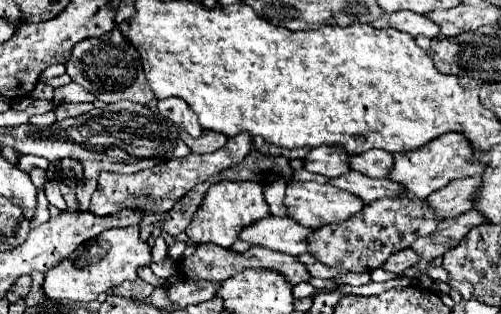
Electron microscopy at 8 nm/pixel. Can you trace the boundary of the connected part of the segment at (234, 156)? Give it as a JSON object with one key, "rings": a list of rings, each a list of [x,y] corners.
{"rings":[[[239,133],[237,137],[231,137],[225,147],[221,147],[215,153],[209,155],[195,155],[191,153],[189,157],[183,159],[169,159],[163,165],[155,165],[151,169],[133,173],[133,175],[119,175],[119,173],[101,173],[99,175],[99,185],[97,191],[91,199],[91,211],[95,215],[113,215],[121,209],[133,207],[141,209],[145,213],[163,213],[171,211],[173,205],[187,193],[191,191],[197,183],[207,181],[211,175],[219,175],[221,171],[239,165],[249,151],[253,149],[253,137],[249,133]]]}

